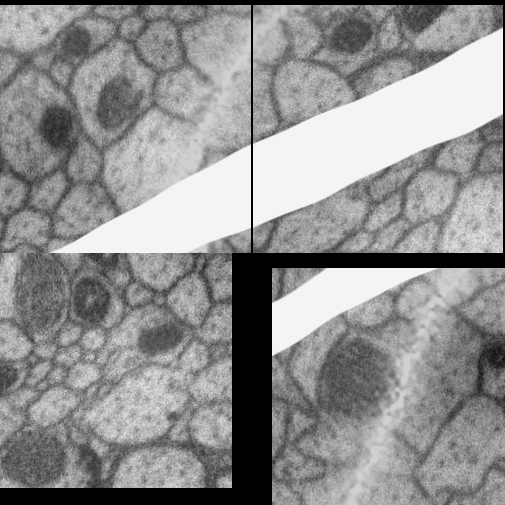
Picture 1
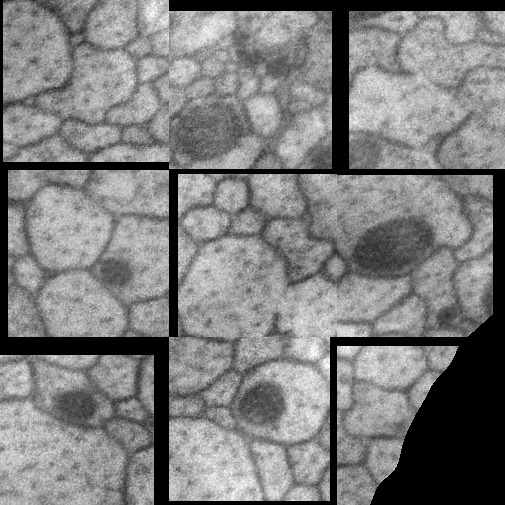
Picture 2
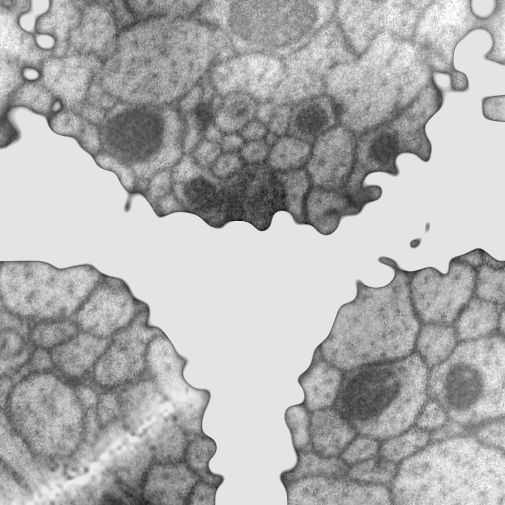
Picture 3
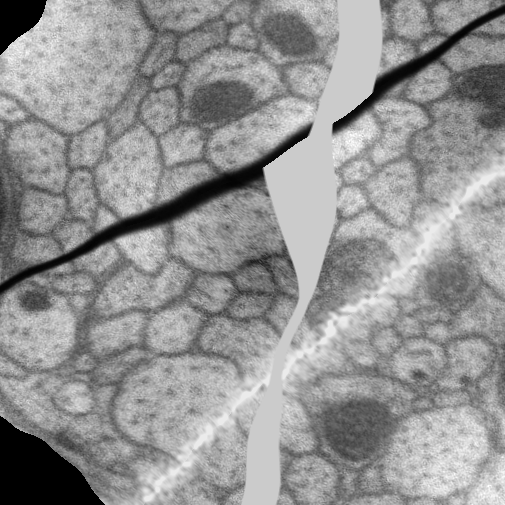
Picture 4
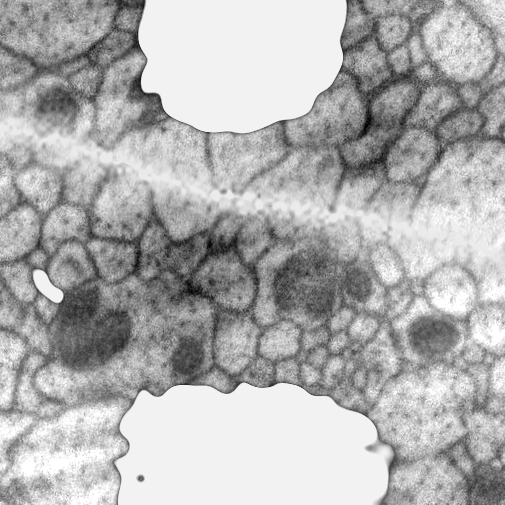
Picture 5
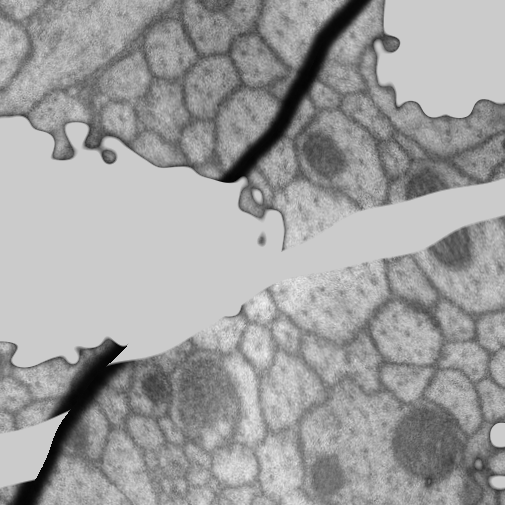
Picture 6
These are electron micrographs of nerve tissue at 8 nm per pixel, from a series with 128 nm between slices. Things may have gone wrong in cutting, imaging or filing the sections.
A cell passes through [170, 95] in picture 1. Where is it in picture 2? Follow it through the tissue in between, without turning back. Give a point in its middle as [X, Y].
[158, 320]

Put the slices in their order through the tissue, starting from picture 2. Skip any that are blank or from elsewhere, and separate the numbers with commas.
2, 6, 5, 3, 4, 1

